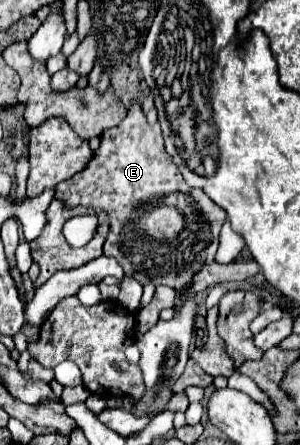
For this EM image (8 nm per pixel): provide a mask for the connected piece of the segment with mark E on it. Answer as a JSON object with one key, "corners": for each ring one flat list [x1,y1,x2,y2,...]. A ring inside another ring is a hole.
{"corners":[[139,102,131,104,127,118,117,128,109,128,101,134,101,146,95,152,93,160,87,164,83,172,59,184,57,198,65,200,69,208,83,206,83,208,105,210,111,218,111,230,109,230,109,238,105,242,103,254,113,256,123,266,125,274,135,276,141,284,149,284,151,280,153,284,167,284,175,290,185,288,205,262,215,260,215,252,219,246,219,230,221,230,221,224,227,220,225,210,219,208,211,198,203,198,203,196,199,198,197,194,197,200,195,200,193,188,183,180,177,164,173,164,171,154,165,150,165,140,163,140,159,122,149,124],[187,200,191,204,197,202,197,206,201,206,199,214,203,220,207,220,207,230,205,230,205,224,191,224,187,220,185,206,183,206]]}

